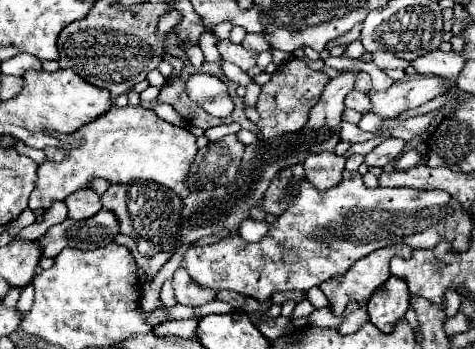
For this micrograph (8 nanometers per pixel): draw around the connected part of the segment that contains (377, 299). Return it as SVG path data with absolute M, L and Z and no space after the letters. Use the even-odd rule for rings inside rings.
M389 277L367 301L369 321L383 333L391 333L409 309L409 289L403 279Z

